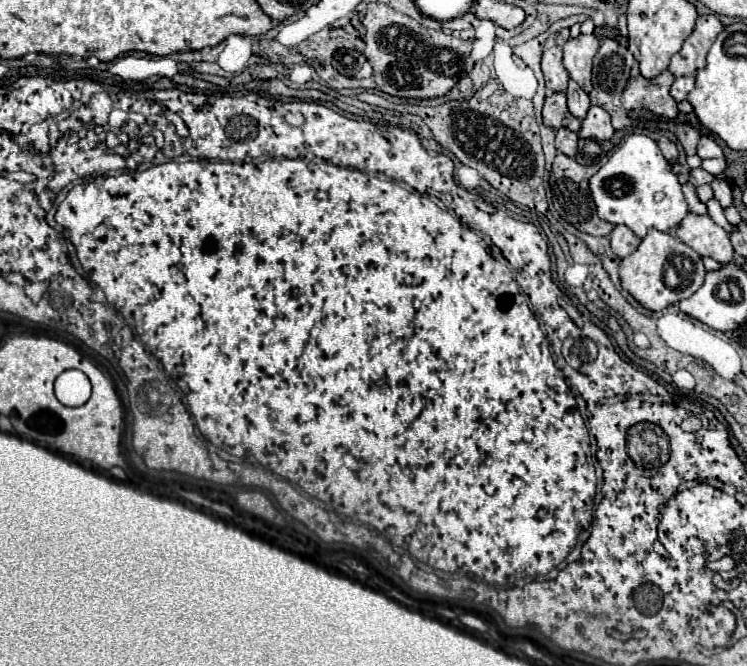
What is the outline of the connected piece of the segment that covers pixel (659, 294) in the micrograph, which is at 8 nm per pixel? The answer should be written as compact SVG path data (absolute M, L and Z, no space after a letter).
M649 228L639 248L631 256L621 260L619 274L621 274L621 286L643 308L651 312L661 312L669 304L685 300L701 288L705 280L705 266L701 262L701 256L693 248L685 246L681 240L677 240L667 232Z

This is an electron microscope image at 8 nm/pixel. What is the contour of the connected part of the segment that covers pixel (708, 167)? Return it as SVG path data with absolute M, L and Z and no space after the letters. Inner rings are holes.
M713 158L713 160L703 160L701 162L701 168L713 176L721 174L725 170L725 160L723 158Z

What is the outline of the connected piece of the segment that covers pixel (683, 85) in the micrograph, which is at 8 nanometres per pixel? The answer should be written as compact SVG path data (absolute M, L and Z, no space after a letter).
M683 76L683 78L675 78L673 86L671 86L671 96L677 100L677 102L683 102L687 98L687 94L693 90L695 86L695 78L691 76Z

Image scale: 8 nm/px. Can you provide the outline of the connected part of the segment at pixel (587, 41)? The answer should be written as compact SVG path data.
M579 34L563 46L563 66L585 92L591 92L591 62L597 54L597 48L599 40L595 34Z

